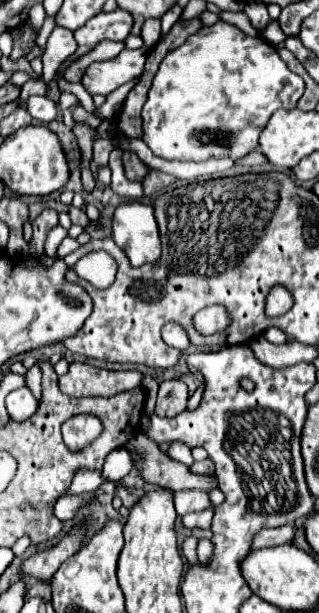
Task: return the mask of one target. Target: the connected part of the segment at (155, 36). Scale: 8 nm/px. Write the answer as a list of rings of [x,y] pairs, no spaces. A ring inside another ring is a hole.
[[[149,18],[144,22],[140,36],[144,40],[144,46],[150,50],[160,40],[160,18]]]

